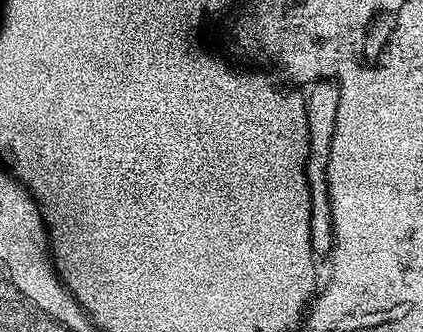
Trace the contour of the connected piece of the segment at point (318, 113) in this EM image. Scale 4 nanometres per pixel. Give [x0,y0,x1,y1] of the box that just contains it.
[305,80,340,256]

